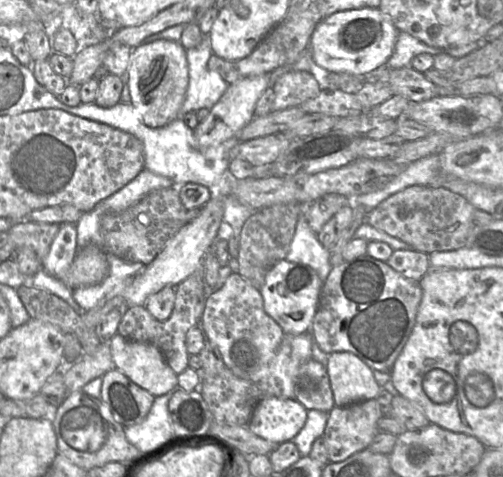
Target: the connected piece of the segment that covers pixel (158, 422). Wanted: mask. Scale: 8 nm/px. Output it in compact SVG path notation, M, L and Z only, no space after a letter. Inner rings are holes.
M173 392L155 397L142 422L124 427L126 439L140 452L149 451L175 435L168 412L168 403Z

